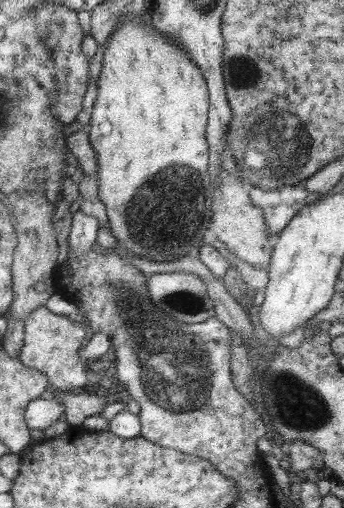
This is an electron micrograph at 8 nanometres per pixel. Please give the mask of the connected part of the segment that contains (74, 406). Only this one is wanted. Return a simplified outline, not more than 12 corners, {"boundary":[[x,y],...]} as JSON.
{"boundary":[[104,392],[58,399],[68,425],[80,425],[112,400]]}

